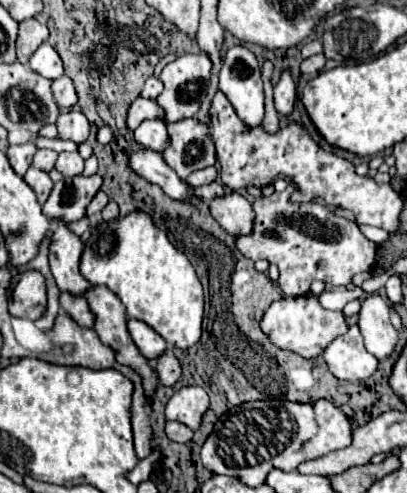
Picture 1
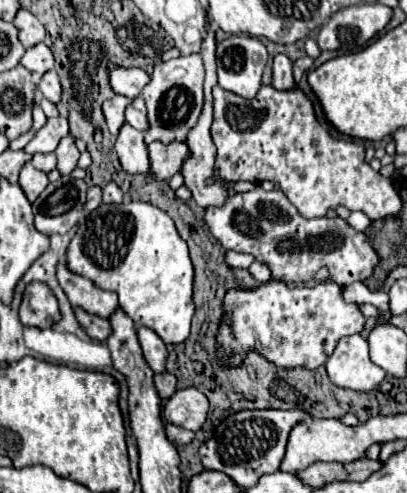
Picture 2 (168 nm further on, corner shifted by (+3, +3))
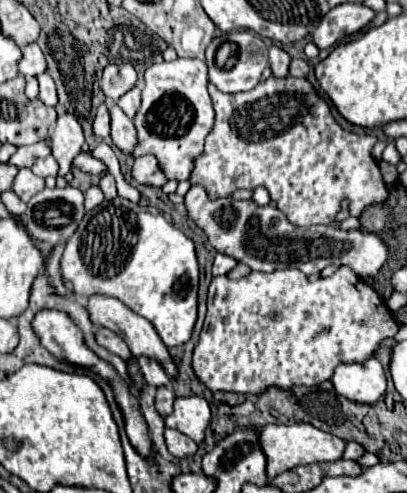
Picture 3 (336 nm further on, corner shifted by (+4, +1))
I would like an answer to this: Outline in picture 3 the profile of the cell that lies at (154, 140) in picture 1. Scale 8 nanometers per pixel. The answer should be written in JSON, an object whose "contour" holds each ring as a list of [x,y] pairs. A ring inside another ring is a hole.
{"contour":[[[134,86],[134,90],[128,90],[120,100],[118,106],[128,114],[128,118],[134,118],[134,114],[138,112],[140,106],[140,88]]]}

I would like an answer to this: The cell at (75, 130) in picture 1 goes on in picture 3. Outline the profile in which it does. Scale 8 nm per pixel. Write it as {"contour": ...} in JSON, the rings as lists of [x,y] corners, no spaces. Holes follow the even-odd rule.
{"contour":[[[38,142],[38,144],[30,144],[30,146],[20,146],[12,154],[8,164],[24,168],[24,166],[32,166],[36,162],[36,158],[46,158],[48,154],[50,154],[50,148],[46,146],[46,142]]]}

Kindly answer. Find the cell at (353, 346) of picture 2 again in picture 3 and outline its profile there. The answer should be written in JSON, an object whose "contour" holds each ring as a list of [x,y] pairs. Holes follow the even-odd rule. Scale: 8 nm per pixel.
{"contour":[[[376,358],[362,364],[340,364],[332,376],[336,392],[356,404],[376,404],[386,392],[386,374]]]}

